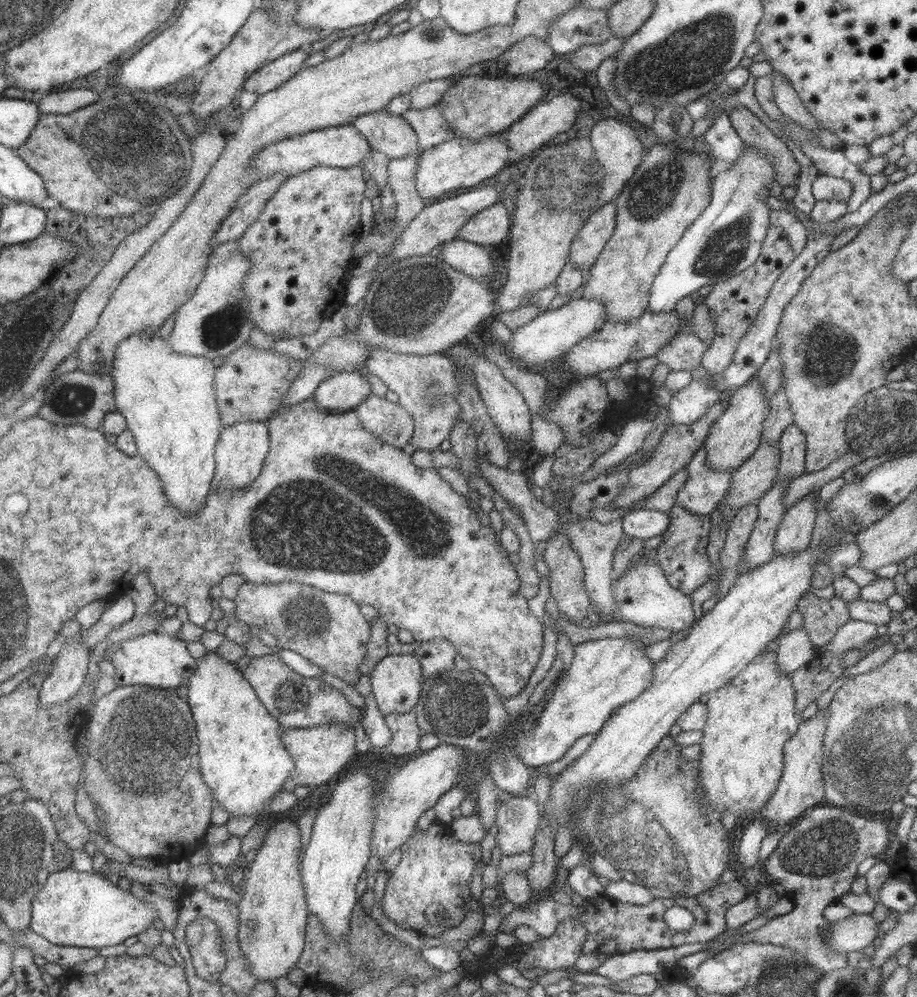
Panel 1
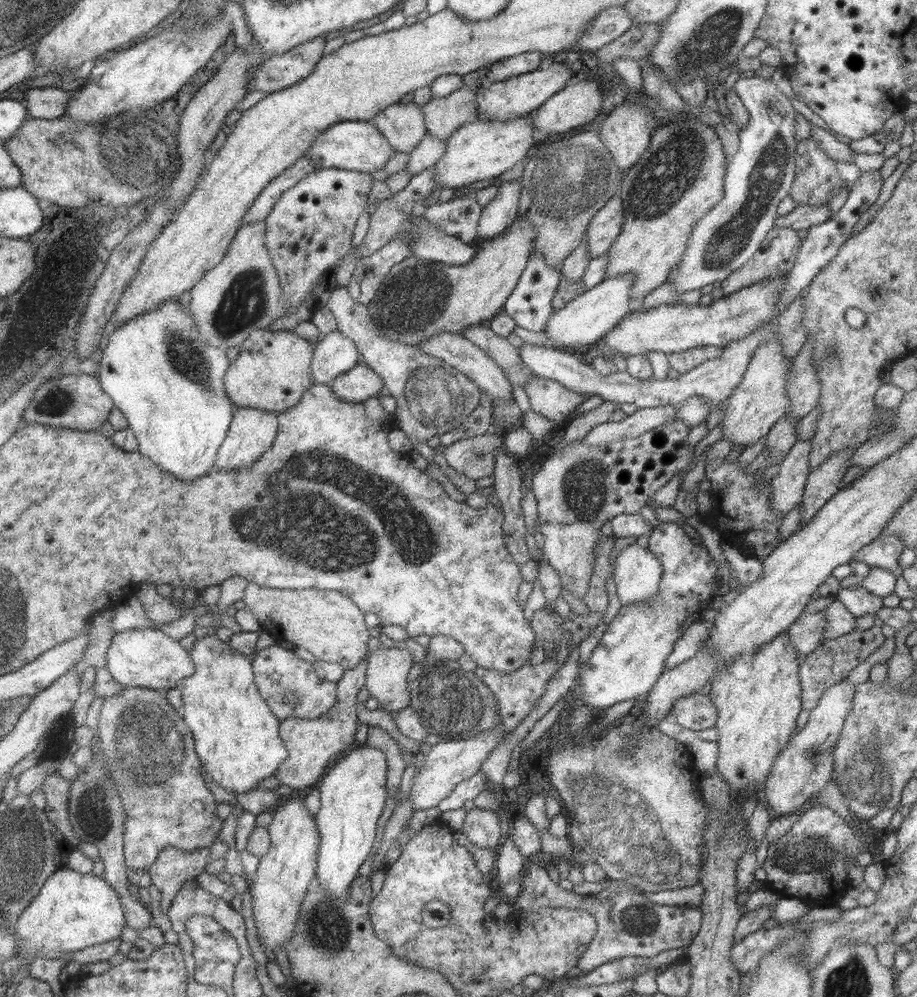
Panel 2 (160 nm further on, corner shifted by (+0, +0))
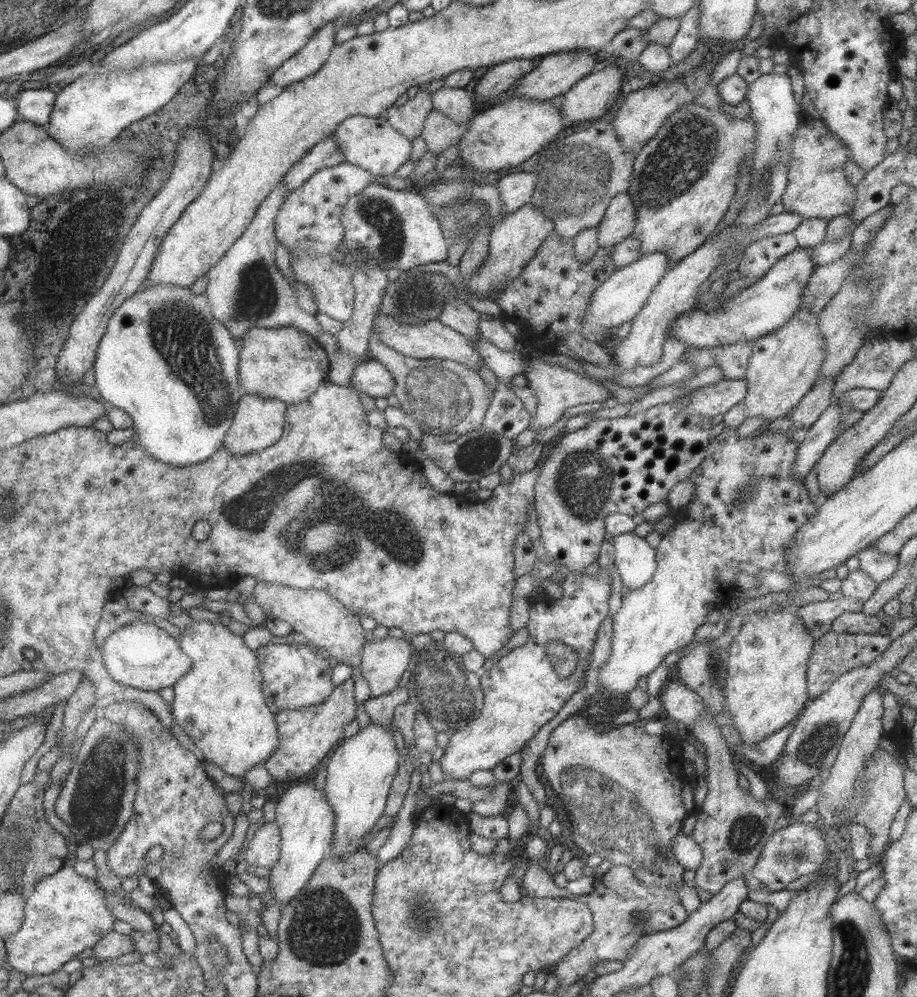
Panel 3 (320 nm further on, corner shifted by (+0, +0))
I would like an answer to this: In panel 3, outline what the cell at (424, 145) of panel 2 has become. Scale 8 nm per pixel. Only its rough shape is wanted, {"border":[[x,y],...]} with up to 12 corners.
{"border":[[437,109],[423,121],[426,152],[455,144],[470,119],[456,123]]}

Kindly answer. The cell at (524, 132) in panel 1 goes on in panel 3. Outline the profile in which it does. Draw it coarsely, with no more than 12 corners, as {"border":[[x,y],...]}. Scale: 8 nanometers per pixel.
{"border":[[599,65],[557,99],[567,124],[615,104],[624,72]]}

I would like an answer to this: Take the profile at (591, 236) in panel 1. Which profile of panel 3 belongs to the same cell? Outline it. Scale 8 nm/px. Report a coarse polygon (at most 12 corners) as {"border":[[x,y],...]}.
{"border":[[627,192],[612,197],[596,226],[598,246],[632,233],[636,210]]}

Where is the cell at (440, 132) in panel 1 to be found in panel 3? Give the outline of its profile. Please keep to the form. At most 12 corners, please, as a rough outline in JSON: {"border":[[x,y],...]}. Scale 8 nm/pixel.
{"border":[[443,85],[433,109],[460,123],[473,116],[472,94]]}

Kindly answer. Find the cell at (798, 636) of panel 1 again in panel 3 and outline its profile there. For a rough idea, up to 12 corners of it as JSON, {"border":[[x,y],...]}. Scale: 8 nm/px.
{"border":[[843,595],[794,609],[813,640],[832,630],[843,612],[862,610]]}

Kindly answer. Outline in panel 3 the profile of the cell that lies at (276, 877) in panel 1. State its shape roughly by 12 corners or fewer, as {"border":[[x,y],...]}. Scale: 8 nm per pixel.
{"border":[[313,779],[276,796],[279,860],[271,903],[285,906],[329,856],[334,812]]}

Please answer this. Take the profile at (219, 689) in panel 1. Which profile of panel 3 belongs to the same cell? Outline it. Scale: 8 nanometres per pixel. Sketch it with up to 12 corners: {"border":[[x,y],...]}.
{"border":[[219,620],[176,640],[172,717],[225,775],[278,743],[256,654]]}

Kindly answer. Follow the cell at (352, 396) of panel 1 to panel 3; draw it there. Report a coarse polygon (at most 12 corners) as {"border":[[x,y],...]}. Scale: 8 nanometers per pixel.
{"border":[[361,360],[349,388],[371,399],[387,399],[393,378],[375,360]]}

